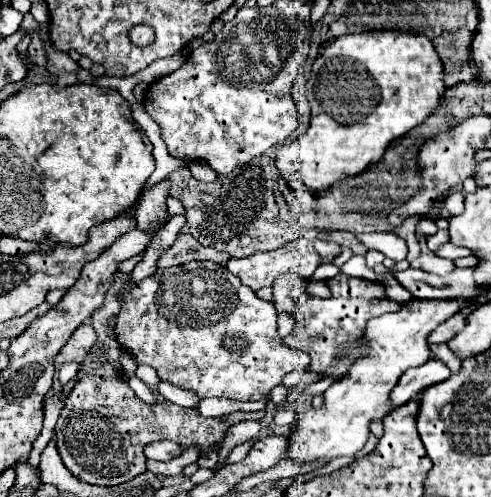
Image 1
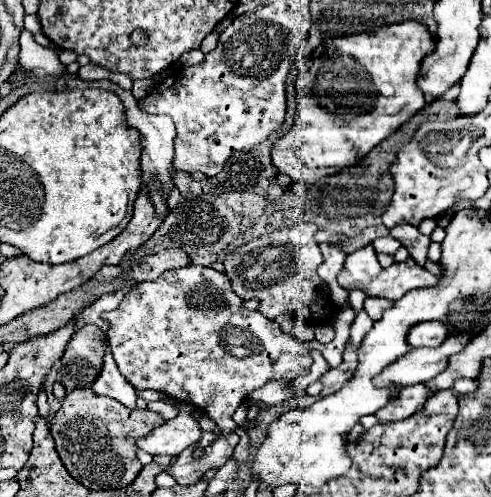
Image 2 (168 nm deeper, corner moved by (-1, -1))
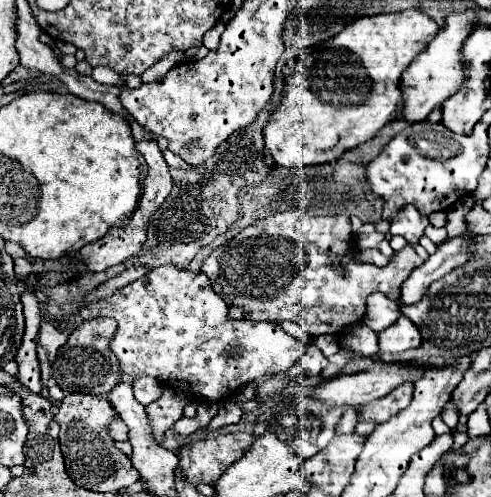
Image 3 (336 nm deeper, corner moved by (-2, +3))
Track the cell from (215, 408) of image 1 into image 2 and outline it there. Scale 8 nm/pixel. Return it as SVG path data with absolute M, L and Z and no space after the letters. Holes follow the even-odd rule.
M183 403L179 407L179 415L171 421L165 421L145 437L137 439L137 447L151 455L173 455L177 457L181 451L191 447L201 437L201 427L191 415L193 407Z

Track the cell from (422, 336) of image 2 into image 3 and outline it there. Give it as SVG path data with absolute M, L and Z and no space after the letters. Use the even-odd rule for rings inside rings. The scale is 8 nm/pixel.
M402 315L394 325L378 333L378 343L380 343L380 353L402 353L420 347L422 335L418 327L414 327L414 323L410 323L410 319Z

